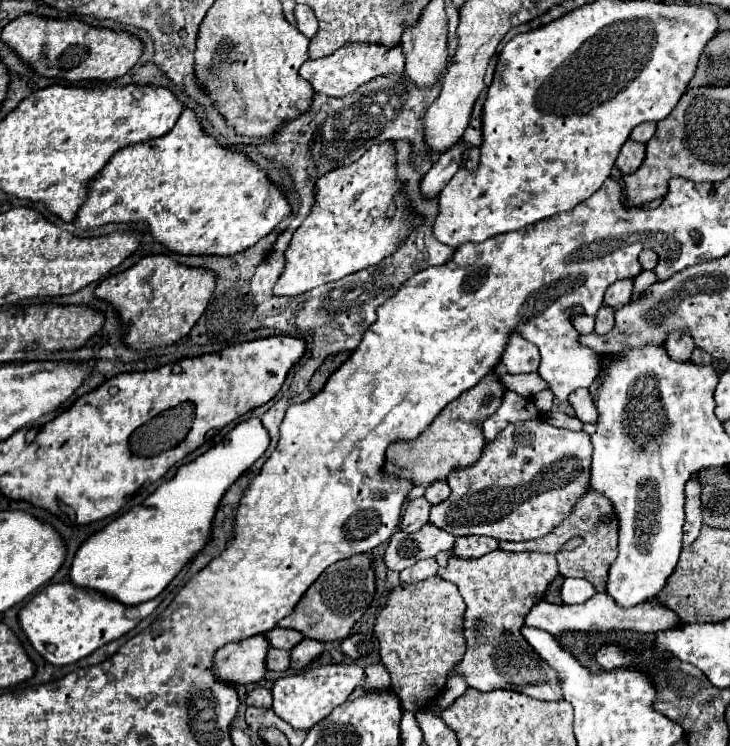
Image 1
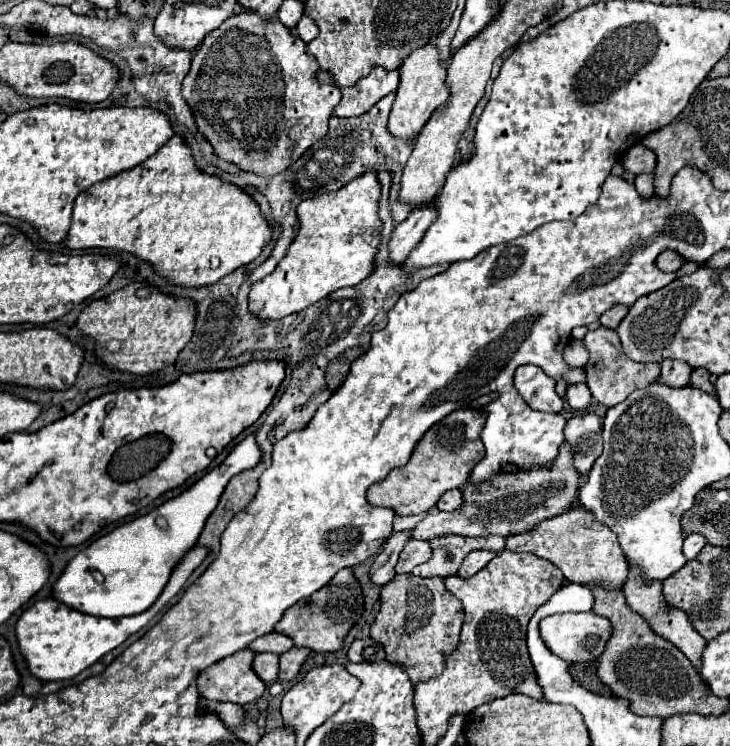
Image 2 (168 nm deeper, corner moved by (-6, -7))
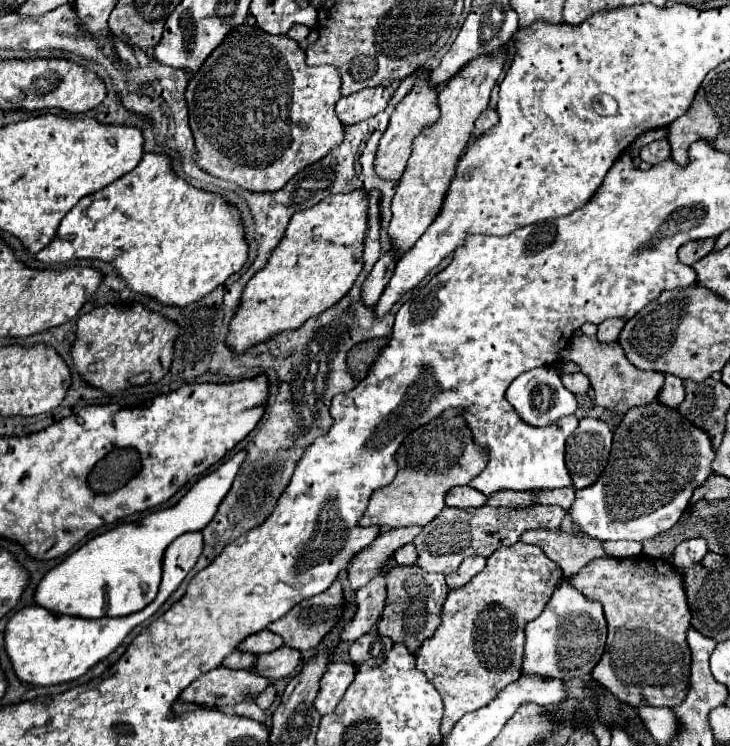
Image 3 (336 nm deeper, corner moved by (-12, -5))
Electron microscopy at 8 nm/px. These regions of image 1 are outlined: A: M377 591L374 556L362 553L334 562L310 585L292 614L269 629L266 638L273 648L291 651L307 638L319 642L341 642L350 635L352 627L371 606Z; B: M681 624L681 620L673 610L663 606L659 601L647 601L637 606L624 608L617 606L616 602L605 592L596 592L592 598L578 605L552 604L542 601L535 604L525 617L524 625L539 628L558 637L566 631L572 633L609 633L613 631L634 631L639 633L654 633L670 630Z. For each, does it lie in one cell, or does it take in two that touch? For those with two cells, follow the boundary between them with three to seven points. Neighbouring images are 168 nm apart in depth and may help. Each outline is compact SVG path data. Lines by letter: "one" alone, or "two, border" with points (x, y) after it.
A: two, border (277, 625), (296, 629), (304, 639)
B: one

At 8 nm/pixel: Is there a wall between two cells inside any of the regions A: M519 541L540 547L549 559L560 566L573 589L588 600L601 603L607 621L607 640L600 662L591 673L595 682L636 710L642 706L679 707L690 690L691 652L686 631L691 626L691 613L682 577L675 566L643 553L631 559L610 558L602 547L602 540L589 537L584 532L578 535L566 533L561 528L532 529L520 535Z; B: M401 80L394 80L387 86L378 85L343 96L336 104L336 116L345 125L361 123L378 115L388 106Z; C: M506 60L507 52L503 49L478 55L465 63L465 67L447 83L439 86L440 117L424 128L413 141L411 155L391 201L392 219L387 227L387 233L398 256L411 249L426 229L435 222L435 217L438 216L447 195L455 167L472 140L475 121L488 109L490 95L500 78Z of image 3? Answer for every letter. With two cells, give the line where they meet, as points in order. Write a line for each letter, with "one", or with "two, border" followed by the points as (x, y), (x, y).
A: two, border (609, 558), (596, 558), (577, 573), (567, 578)
B: one
C: one

